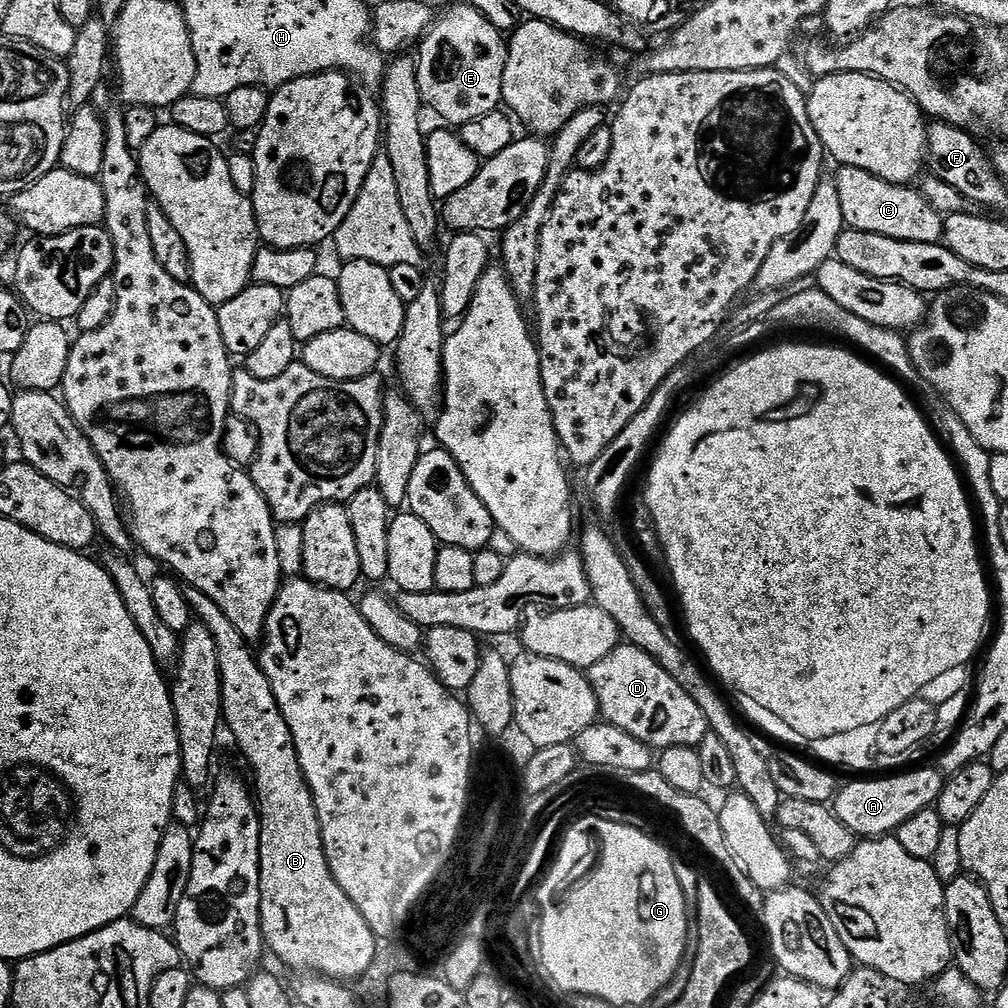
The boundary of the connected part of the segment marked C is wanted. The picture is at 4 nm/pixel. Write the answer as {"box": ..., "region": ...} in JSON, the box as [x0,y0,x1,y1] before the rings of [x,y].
{"box":[834,167,944,244],"region":[[[841,167],[840,173],[834,176],[836,185],[838,186],[838,198],[842,202],[842,218],[845,225],[849,228],[857,228],[858,230],[866,230],[870,234],[886,234],[886,238],[898,238],[906,242],[926,242],[927,244],[939,244],[944,239],[944,217],[940,215],[938,210],[934,210],[934,206],[930,206],[930,202],[926,202],[926,198],[915,187],[905,186],[903,184],[891,184],[882,178],[878,178],[874,174],[870,174],[861,168]]]}

